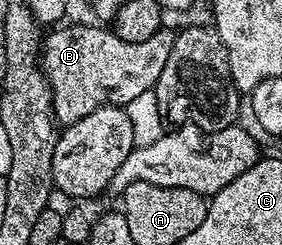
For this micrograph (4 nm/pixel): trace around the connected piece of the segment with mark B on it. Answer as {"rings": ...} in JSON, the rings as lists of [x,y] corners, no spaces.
{"rings":[[[66,24],[53,28],[53,33],[49,37],[47,34],[42,41],[42,68],[52,88],[52,111],[57,122],[64,127],[78,123],[78,119],[90,115],[90,111],[99,105],[127,107],[142,92],[155,90],[158,75],[162,75],[162,67],[166,67],[166,59],[170,59],[170,47],[176,38],[173,30],[161,27],[142,43],[126,43],[111,28]]]}

